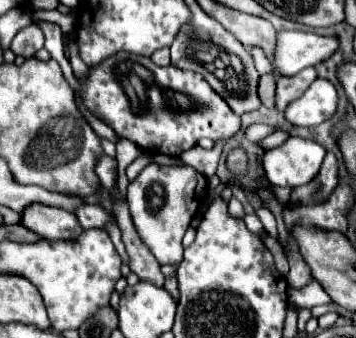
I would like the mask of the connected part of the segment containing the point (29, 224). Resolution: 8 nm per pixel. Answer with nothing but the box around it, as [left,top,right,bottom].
[21,204,83,240]

